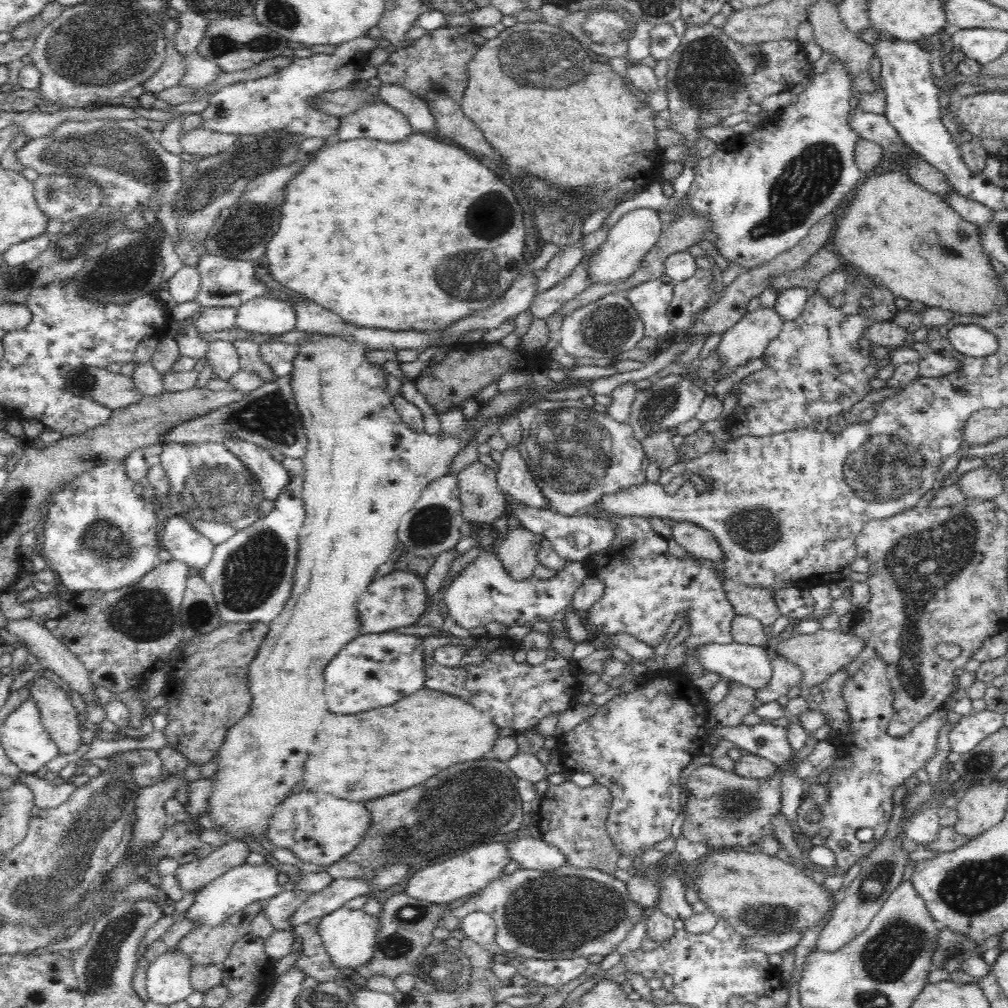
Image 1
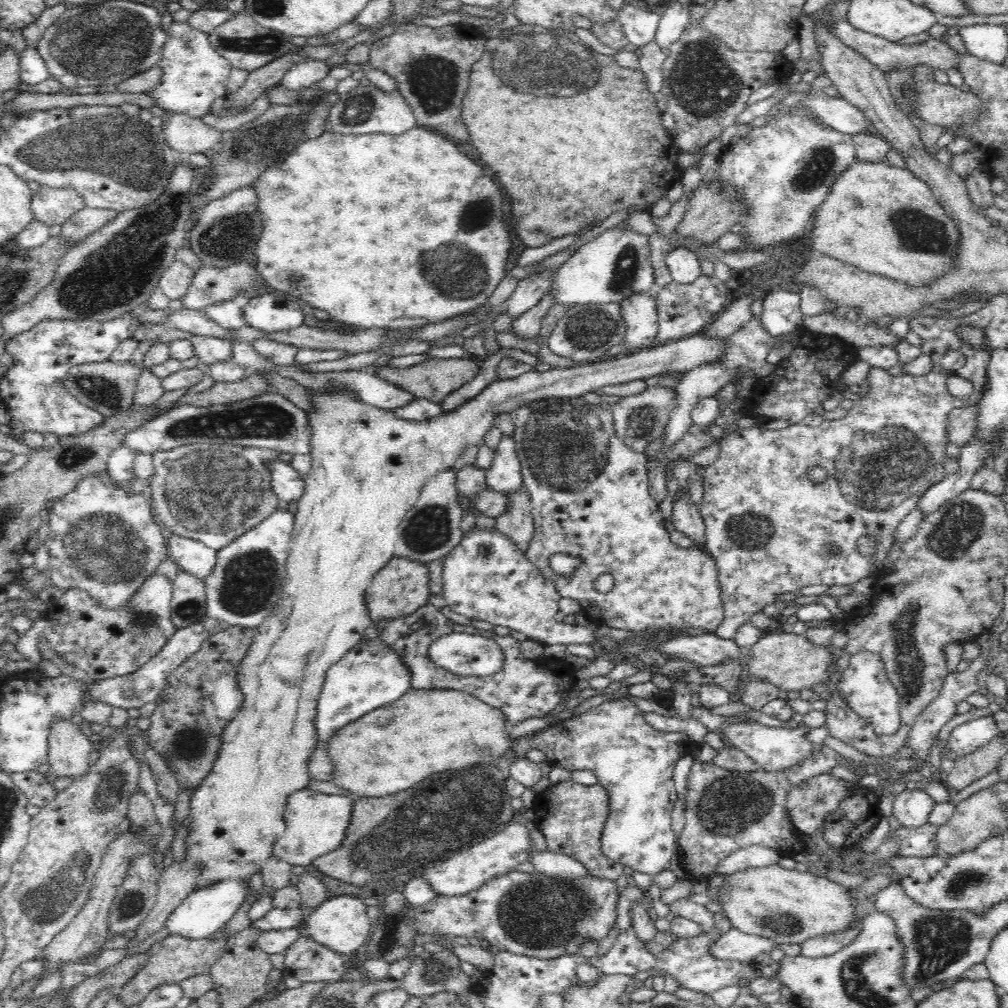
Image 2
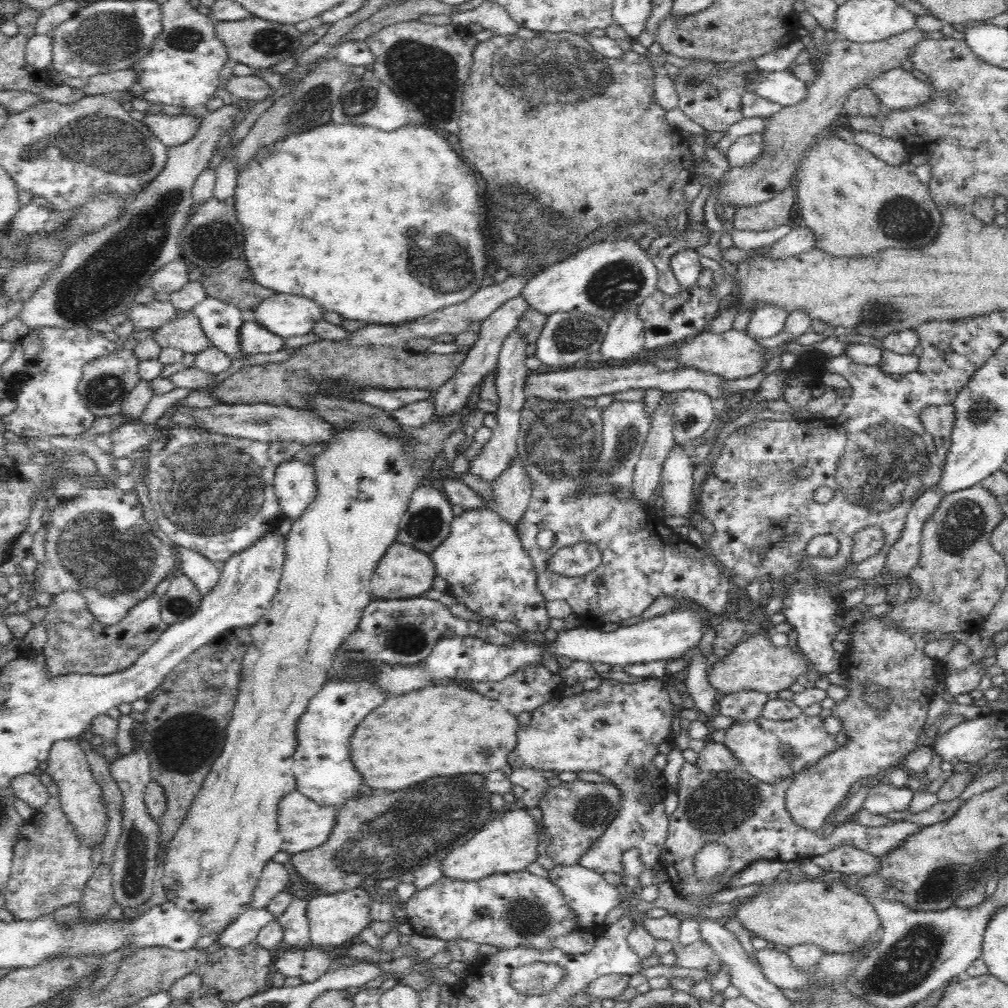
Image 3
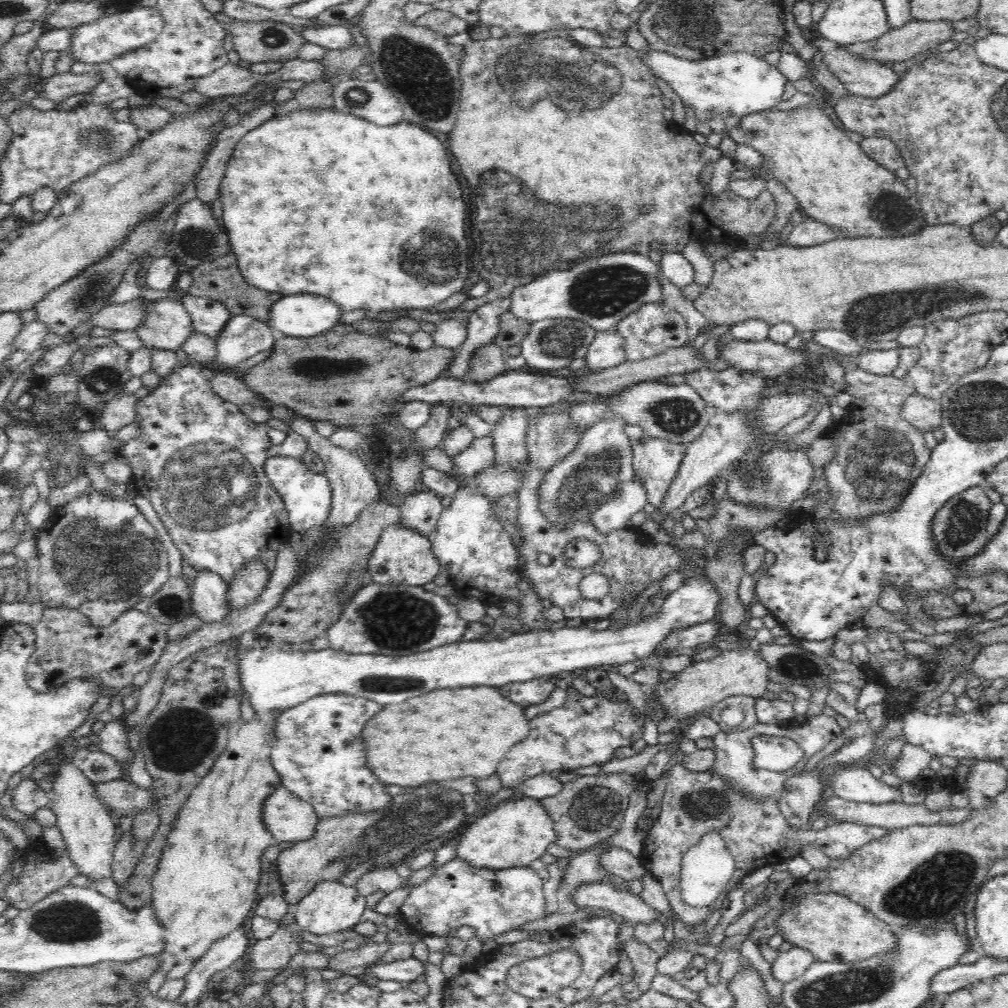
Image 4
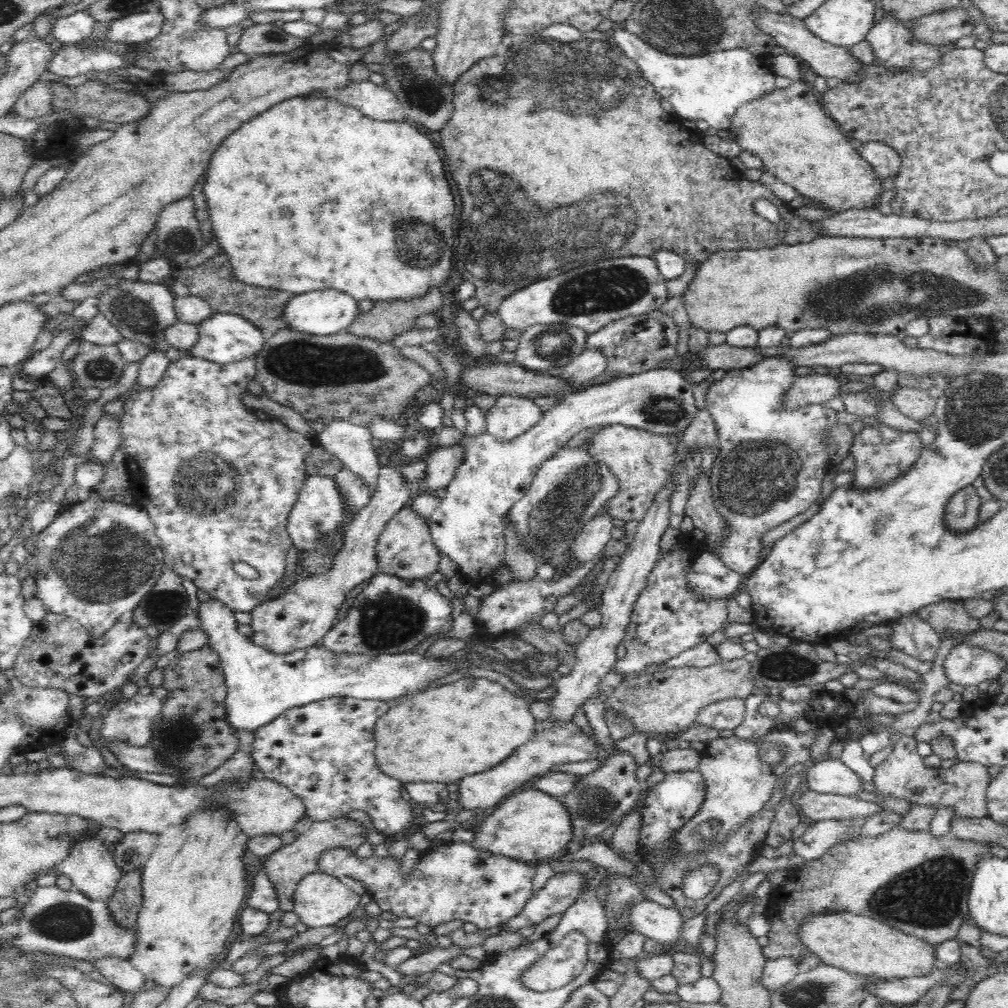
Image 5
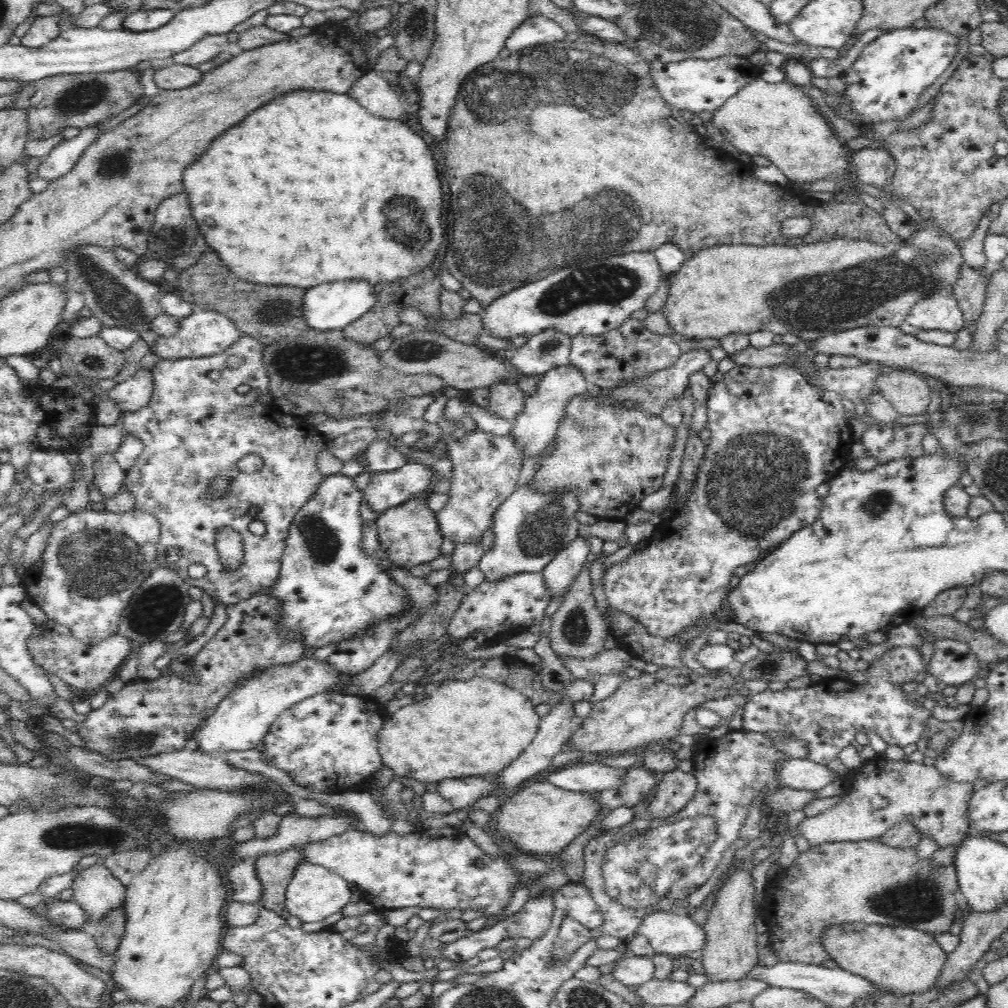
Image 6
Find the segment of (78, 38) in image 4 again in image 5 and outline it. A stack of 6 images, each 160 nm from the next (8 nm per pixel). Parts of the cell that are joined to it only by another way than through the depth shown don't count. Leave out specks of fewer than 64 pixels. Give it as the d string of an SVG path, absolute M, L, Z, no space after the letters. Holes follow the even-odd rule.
M159 11L130 14L108 24L108 41L105 42L146 43L161 33L164 22L165 17Z

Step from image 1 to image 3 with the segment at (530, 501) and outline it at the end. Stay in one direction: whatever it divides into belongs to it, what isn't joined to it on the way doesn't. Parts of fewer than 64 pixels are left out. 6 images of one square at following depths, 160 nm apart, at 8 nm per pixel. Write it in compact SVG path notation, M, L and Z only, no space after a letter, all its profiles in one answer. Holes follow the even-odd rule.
M514 330L504 340L496 368L496 384L499 396L497 424L491 430L490 440L480 448L478 456L469 462L470 473L476 475L488 483L496 482L502 476L502 472L512 464L514 456L517 455L517 437L521 428L521 413L525 406L528 395L525 390L525 378L528 376L528 367L524 365L526 347L528 342L523 340L521 330Z

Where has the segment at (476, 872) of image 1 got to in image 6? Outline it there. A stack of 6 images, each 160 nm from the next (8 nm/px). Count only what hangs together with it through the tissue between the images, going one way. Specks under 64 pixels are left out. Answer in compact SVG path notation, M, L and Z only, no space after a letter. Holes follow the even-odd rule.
M550 781L536 782L510 797L493 816L492 827L508 838L513 848L530 854L559 854L576 836L590 827L600 812L592 793L564 790Z

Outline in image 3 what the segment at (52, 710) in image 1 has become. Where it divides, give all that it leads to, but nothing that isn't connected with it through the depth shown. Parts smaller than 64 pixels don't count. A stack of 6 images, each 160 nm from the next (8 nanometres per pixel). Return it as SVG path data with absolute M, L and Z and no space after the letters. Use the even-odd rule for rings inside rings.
M77 739L56 740L50 748L47 762L46 772L51 776L52 780L59 786L59 799L61 809L64 811L67 820L69 820L75 828L75 833L82 840L84 846L98 846L108 828L108 815L106 808L102 802L102 788L94 779L84 750L80 747Z

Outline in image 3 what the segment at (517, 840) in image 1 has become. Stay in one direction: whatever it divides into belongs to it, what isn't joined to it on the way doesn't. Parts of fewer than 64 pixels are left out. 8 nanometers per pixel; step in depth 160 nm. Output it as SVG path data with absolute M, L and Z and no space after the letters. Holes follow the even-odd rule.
M556 864L556 867L548 871L548 873L550 880L558 885L559 889L564 893L566 903L580 917L581 928L591 929L599 927L603 925L610 910L627 903L631 906L631 903L625 900L624 892L620 886L608 883L599 872L588 870L579 864L572 866L557 866Z

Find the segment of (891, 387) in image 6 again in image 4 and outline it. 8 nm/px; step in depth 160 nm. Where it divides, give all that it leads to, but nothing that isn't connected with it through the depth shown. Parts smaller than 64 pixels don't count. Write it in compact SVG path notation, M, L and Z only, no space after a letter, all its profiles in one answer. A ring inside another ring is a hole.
M912 394L905 398L901 412L902 419L922 432L932 432L942 426L942 409L937 399Z

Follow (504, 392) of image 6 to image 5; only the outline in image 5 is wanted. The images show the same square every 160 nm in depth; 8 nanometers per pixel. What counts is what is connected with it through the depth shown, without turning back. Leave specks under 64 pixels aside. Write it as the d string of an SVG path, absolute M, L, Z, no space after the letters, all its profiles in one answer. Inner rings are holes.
M501 394L497 395L495 405L485 417L488 432L498 437L500 442L510 442L538 424L544 413L533 399Z

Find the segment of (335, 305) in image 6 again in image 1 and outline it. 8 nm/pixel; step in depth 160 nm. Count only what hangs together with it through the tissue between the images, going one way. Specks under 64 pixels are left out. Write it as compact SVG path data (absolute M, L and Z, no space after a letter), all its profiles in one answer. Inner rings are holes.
M258 296L237 309L236 327L251 333L281 335L296 325L292 304L278 298Z

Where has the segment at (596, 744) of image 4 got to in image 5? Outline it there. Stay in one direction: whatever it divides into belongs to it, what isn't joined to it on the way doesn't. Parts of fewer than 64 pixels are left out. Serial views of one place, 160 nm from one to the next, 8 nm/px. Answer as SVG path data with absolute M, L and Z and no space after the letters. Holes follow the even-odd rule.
M551 718L540 721L536 726L534 736L526 744L518 746L512 758L504 760L500 766L494 766L488 772L462 778L458 782L459 798L451 798L451 802L456 809L485 809L495 804L498 805L504 797L516 791L518 786L522 786L530 778L536 779L548 774L553 764L561 765L565 762L582 762L598 758L596 740L593 740L590 735L585 734L572 720L562 722L562 724L555 724Z

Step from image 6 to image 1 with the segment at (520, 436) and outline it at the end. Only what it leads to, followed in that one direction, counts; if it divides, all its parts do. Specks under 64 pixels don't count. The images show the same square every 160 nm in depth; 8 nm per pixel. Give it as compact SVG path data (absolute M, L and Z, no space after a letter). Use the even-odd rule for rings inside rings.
M664 274L627 291L627 299L643 322L646 338L662 338L670 330L670 319L666 311L676 283L676 280Z

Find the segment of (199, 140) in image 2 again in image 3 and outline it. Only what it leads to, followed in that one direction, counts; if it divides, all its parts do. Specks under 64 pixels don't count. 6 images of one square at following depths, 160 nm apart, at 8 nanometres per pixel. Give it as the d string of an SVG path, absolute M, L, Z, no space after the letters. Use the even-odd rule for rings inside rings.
M145 113L143 123L165 145L174 146L188 142L198 130L200 119L187 114Z

